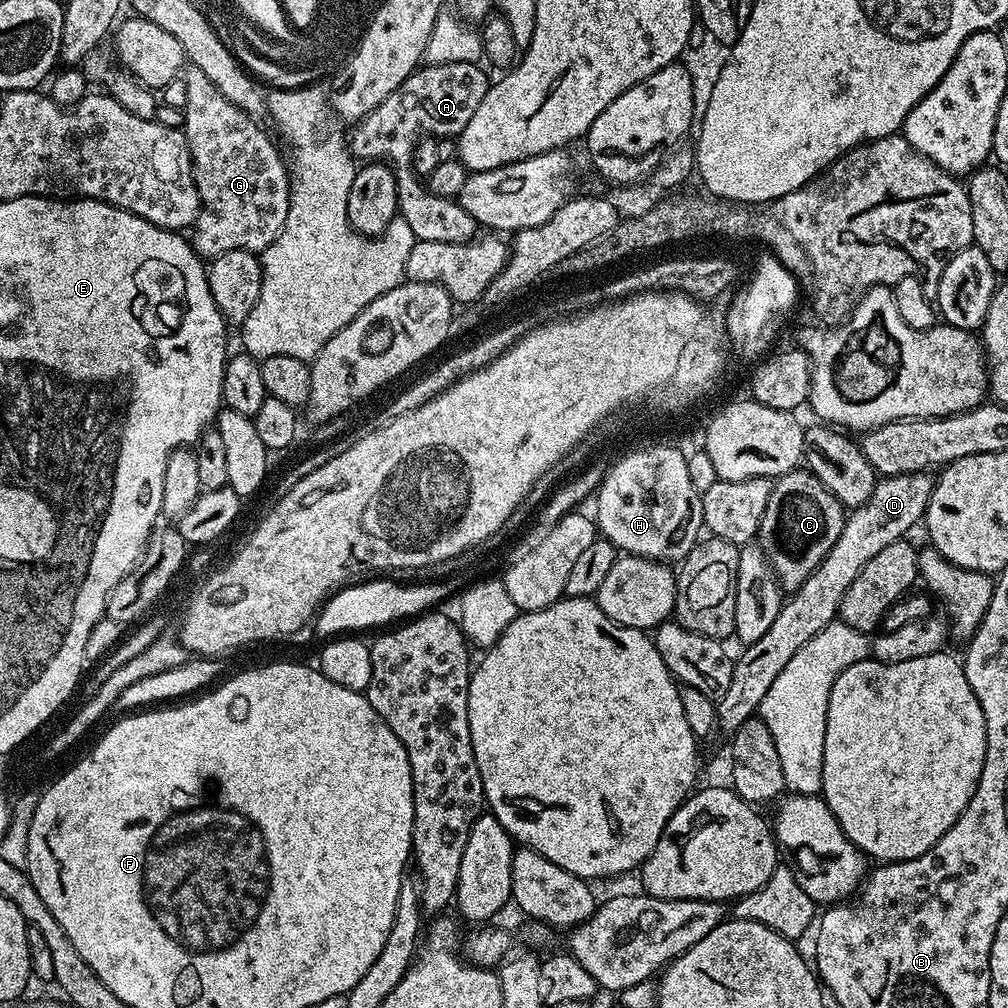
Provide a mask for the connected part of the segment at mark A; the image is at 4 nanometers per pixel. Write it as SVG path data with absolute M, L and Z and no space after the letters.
M450 62L448 64L429 64L416 69L382 106L370 110L370 114L363 116L361 120L355 121L356 128L347 137L346 143L352 155L360 162L387 162L392 171L396 174L396 198L398 201L399 215L406 222L410 222L410 230L414 230L417 240L426 242L454 242L464 244L468 240L475 240L478 236L478 225L466 210L455 199L447 200L441 196L435 196L427 186L422 183L421 177L416 175L412 168L412 159L416 144L421 136L434 137L459 137L462 130L466 130L466 122L470 122L470 117L474 115L474 110L478 110L482 98L486 98L490 87L490 79L483 72L479 63L467 64L464 62Z

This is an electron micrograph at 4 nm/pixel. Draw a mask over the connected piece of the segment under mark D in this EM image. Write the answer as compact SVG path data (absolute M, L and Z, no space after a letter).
M927 471L915 472L912 475L881 477L866 503L853 509L847 515L842 534L831 547L830 554L810 574L810 578L806 578L804 585L781 603L778 618L774 618L770 630L766 630L766 634L762 634L758 642L747 645L740 657L738 655L735 657L730 674L730 687L727 688L726 694L722 694L722 698L716 701L716 726L721 733L725 732L725 737L733 736L742 726L742 722L753 719L754 714L759 713L762 698L766 698L766 690L770 690L774 678L782 674L786 662L790 662L790 658L794 658L794 654L798 654L798 650L802 650L802 646L806 646L806 642L810 642L810 638L814 638L818 630L822 630L837 619L842 598L846 590L850 590L850 582L854 582L862 566L866 566L870 559L874 558L879 551L884 550L886 546L903 539L908 534L906 532L923 521L934 486L935 479Z

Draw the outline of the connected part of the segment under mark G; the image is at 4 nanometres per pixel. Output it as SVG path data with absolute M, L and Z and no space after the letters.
M185 67L182 78L186 82L184 137L192 155L201 206L194 225L196 237L191 237L190 243L201 258L221 256L226 250L263 253L286 222L290 172L285 157L280 157L277 141L272 141L253 117L234 106L202 70Z

